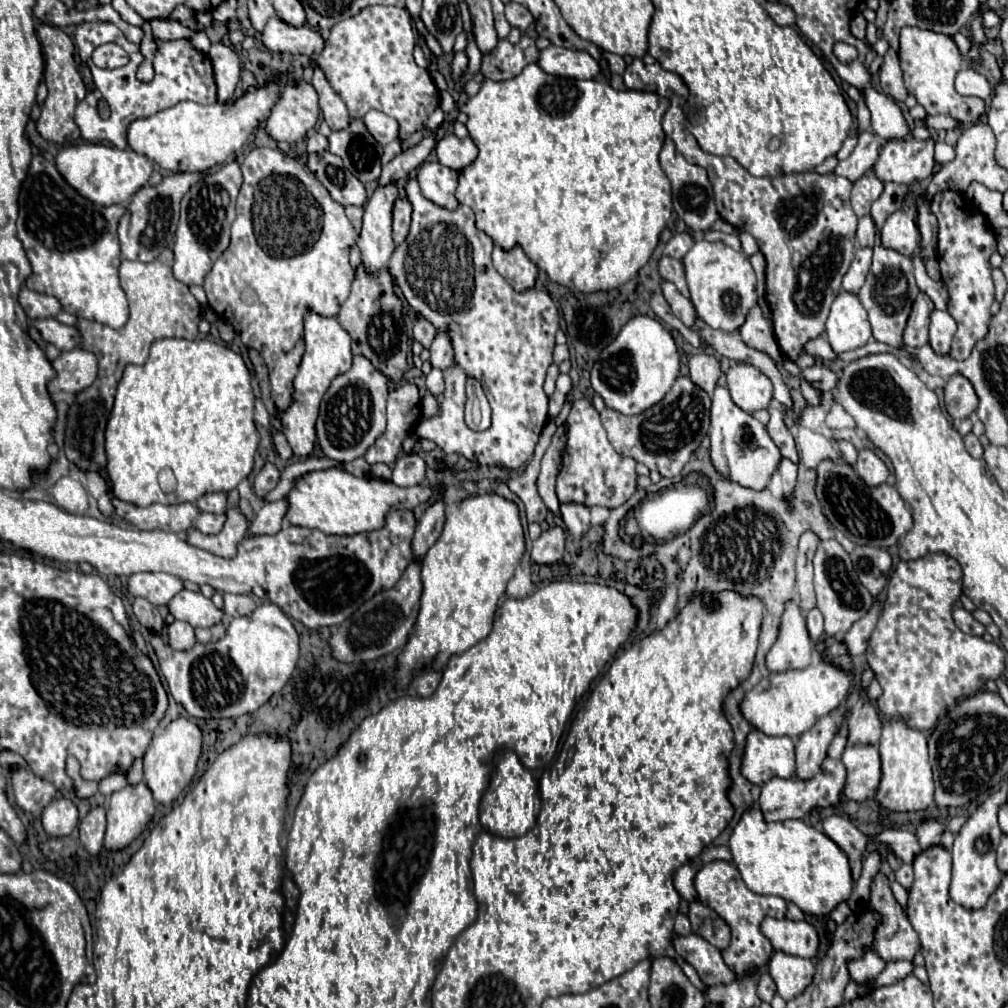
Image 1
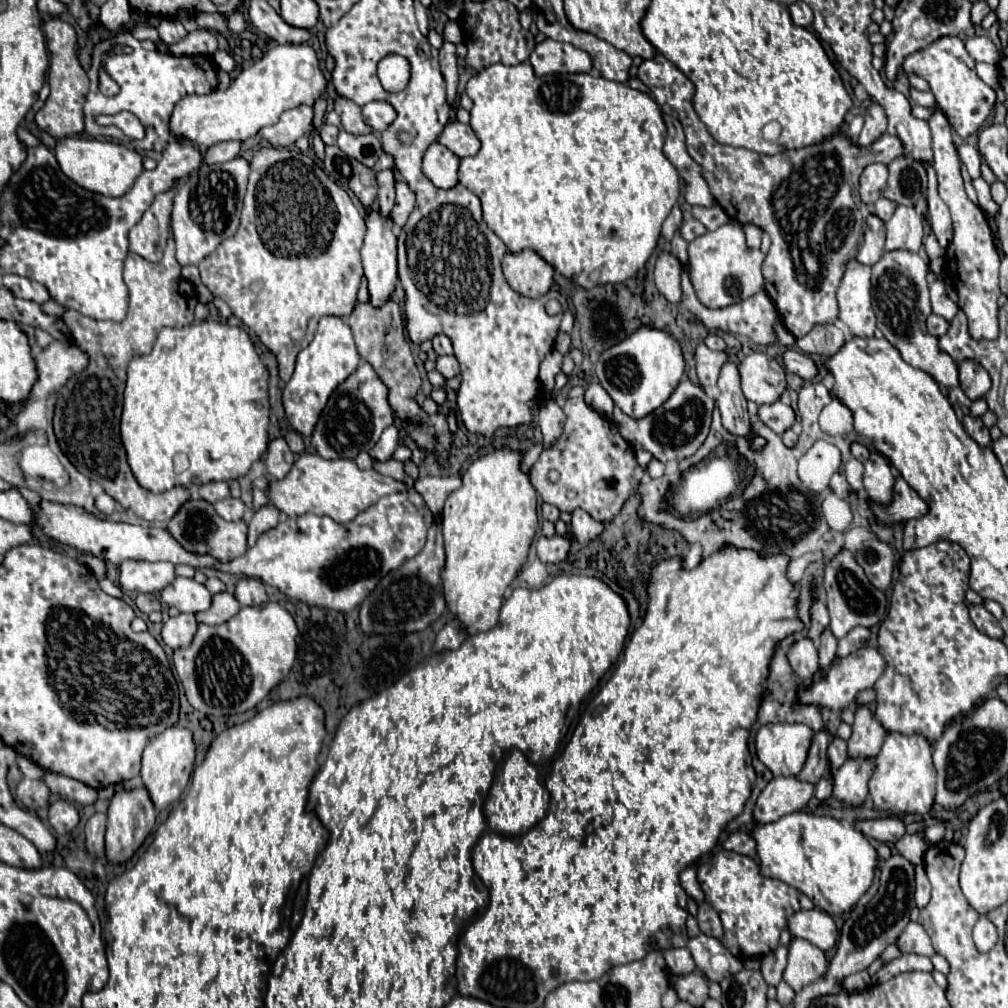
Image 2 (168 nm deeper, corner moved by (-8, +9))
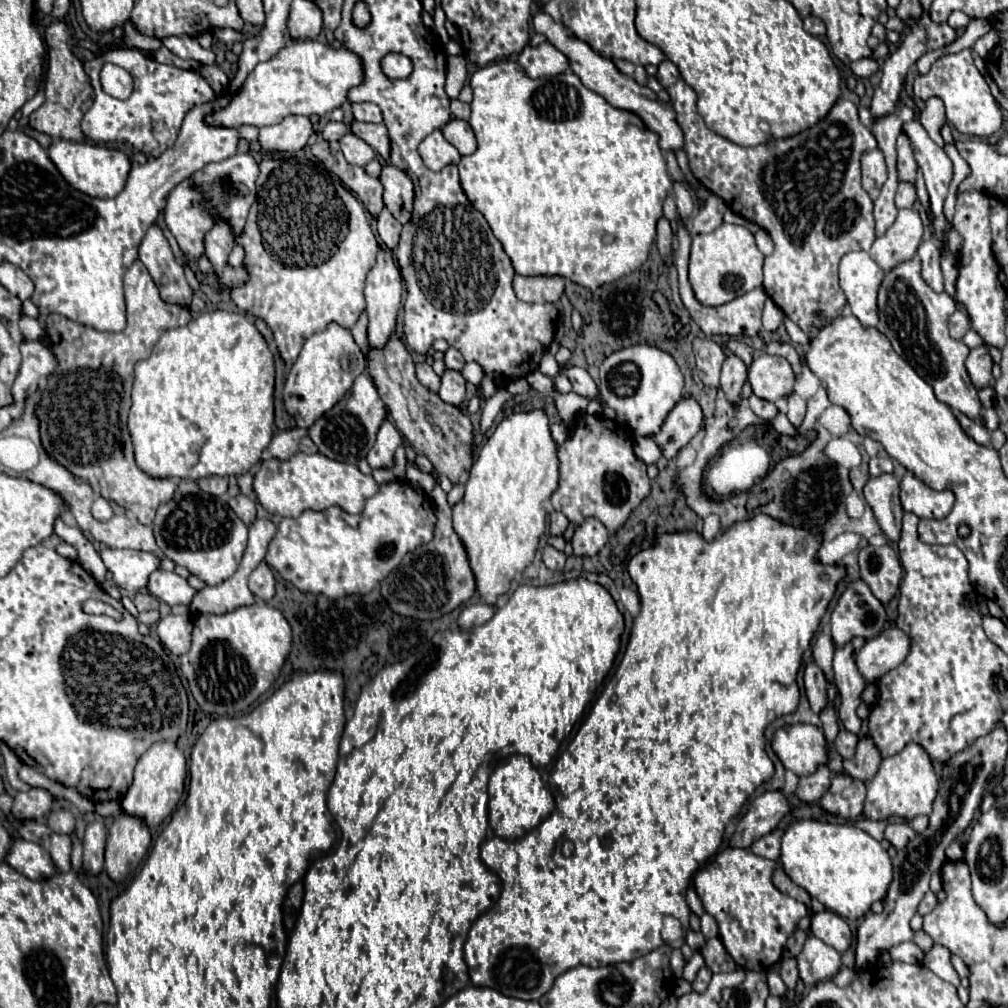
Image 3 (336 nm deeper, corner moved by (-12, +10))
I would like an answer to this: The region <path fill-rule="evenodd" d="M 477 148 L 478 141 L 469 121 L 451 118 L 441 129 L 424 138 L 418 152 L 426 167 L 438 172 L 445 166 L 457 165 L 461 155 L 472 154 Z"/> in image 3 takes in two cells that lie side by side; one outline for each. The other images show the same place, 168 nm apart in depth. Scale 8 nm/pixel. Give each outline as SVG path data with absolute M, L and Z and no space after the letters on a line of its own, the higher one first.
M451 118L445 126L441 128L444 138L457 148L461 155L469 155L478 148L476 135L470 126L469 121Z
M441 129L424 138L418 152L426 167L434 172L443 170L445 166L457 165L461 159L460 152L444 138Z

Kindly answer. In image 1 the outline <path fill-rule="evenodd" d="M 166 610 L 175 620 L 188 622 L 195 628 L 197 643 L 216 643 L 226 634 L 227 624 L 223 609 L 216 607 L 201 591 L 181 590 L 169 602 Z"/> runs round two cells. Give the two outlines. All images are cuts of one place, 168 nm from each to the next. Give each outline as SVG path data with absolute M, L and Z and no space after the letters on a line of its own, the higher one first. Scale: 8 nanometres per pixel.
M181 590L169 602L166 610L175 620L188 622L195 629L210 628L226 622L223 609L216 607L201 591Z
M226 622L216 624L210 628L196 628L195 637L197 643L216 643L217 640L221 640L225 636L227 630Z

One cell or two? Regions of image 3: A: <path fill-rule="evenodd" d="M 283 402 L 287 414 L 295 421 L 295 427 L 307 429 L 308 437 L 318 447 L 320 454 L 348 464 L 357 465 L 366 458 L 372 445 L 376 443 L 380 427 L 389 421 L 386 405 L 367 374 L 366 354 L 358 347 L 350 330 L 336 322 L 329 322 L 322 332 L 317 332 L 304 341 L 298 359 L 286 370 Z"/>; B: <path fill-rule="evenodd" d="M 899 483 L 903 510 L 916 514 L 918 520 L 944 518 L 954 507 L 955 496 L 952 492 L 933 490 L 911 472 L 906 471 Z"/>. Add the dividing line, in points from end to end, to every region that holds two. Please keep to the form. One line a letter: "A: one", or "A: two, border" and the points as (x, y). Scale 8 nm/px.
A: two, border (366, 371), (364, 370), (354, 380), (338, 401), (306, 428)
B: one

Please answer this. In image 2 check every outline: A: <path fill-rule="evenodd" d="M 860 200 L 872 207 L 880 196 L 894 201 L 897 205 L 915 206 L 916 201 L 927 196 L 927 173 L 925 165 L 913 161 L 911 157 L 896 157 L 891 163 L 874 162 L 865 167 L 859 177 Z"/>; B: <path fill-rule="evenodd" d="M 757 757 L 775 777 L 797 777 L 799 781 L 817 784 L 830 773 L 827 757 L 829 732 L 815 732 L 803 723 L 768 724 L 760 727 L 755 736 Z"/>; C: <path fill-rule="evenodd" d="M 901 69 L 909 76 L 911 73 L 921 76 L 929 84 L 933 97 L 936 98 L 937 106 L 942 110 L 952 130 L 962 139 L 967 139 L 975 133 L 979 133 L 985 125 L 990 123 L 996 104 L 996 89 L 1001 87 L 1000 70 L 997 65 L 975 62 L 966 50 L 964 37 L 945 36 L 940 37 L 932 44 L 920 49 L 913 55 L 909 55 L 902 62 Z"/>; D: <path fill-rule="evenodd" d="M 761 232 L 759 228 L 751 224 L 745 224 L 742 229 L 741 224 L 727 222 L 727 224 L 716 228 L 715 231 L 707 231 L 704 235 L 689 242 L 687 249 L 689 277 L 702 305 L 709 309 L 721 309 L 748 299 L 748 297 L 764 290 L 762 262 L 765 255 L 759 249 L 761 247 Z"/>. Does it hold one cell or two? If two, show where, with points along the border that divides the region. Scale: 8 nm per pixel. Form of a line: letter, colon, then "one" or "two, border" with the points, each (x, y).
A: two, border (887, 164), (888, 173), (882, 191), (883, 195)
B: two, border (815, 732), (805, 761), (797, 776)
C: two, border (976, 62), (974, 66), (975, 72), (995, 89)
D: two, border (744, 229), (746, 242), (751, 247), (758, 249)

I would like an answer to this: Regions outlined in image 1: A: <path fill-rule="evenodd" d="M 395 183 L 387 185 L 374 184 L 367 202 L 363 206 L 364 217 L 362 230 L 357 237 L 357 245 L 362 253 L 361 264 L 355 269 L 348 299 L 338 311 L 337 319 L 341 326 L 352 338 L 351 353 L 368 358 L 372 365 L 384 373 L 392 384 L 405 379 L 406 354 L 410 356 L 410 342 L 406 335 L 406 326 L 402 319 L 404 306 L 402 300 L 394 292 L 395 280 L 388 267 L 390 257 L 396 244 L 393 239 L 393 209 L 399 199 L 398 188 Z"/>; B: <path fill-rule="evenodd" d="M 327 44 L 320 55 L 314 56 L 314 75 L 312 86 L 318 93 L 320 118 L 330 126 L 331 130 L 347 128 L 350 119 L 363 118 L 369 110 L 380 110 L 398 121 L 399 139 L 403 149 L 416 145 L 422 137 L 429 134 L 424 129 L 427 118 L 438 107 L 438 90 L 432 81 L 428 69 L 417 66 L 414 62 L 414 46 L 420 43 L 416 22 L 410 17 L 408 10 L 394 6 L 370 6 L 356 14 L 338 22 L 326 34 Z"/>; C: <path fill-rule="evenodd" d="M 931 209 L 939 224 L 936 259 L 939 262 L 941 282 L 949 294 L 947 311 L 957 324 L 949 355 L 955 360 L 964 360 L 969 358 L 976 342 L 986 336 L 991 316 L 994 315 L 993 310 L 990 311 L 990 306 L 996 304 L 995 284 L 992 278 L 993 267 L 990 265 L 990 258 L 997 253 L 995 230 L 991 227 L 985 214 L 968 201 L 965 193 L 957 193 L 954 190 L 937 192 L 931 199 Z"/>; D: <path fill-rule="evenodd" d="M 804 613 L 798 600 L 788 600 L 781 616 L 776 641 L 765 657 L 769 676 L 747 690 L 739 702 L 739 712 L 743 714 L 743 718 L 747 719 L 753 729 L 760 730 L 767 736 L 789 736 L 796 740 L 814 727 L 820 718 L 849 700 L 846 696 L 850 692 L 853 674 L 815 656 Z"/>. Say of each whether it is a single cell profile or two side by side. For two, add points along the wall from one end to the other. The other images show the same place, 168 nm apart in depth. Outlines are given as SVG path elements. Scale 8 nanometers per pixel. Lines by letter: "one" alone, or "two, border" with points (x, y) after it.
A: two, border (363, 262), (373, 272), (384, 266), (387, 267)
B: two, border (314, 64), (323, 72), (332, 89), (345, 105), (350, 118)
C: one
D: two, border (814, 655), (804, 667), (783, 669), (769, 673)

